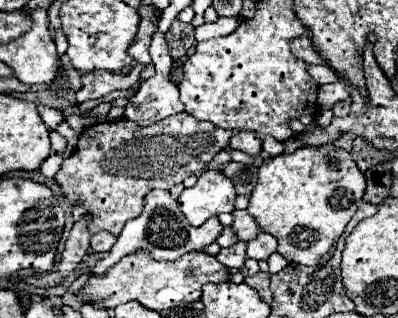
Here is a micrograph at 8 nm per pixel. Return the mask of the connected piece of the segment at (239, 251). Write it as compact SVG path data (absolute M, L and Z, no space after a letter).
M235 242L229 248L221 248L221 252L217 254L217 260L223 262L223 266L237 268L237 270L243 266L245 258L247 258L247 254L245 254L245 244L243 242Z

